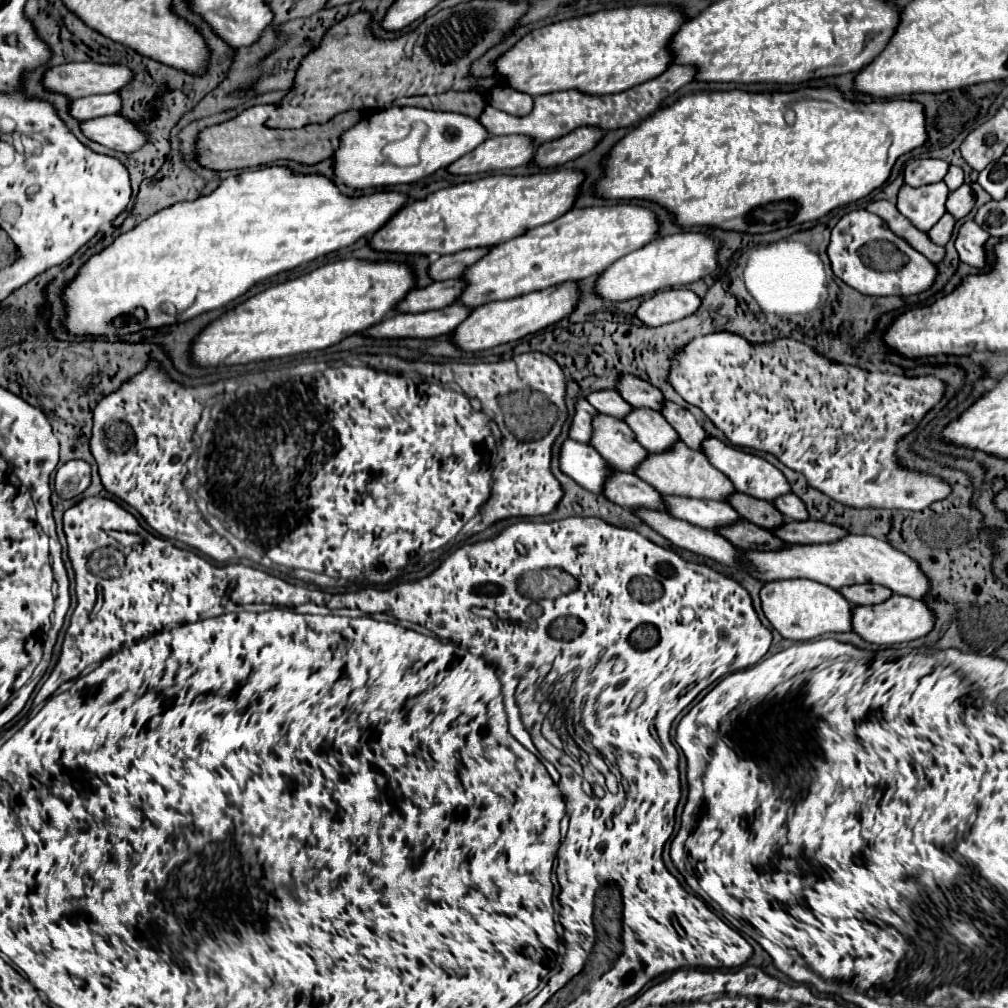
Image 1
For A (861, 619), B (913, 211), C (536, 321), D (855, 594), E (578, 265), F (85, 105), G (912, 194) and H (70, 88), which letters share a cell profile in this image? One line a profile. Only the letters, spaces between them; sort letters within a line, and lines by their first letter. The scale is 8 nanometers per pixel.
A
B G
C
D
E
F
H

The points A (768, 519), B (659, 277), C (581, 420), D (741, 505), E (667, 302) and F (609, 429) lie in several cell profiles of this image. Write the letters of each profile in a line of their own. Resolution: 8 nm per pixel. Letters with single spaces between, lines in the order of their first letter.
A D
B
C
E
F

